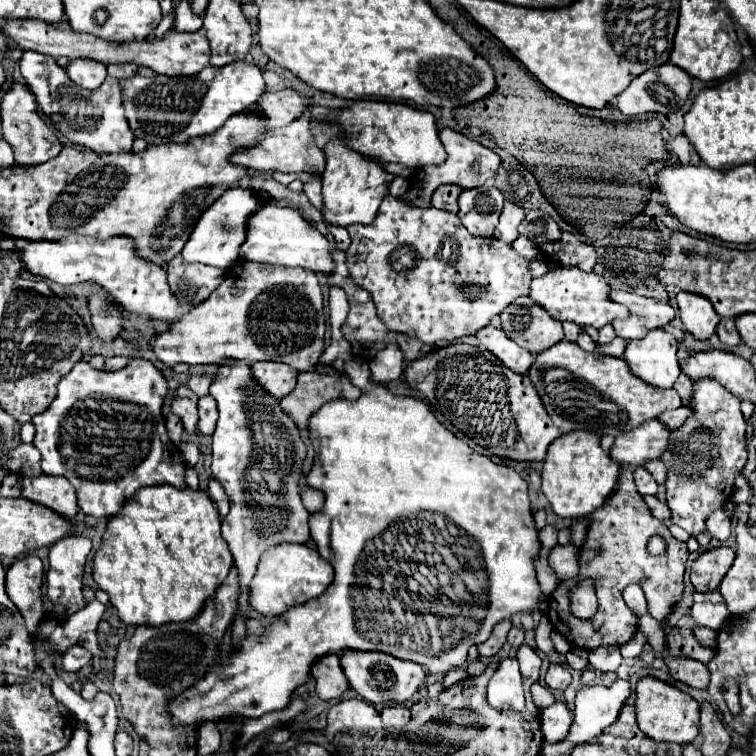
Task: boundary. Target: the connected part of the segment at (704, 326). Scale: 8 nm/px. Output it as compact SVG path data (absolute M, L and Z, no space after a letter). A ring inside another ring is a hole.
M678 292L676 300L684 328L696 340L708 340L716 332L716 326L720 322L720 316L714 312L710 300L690 292Z

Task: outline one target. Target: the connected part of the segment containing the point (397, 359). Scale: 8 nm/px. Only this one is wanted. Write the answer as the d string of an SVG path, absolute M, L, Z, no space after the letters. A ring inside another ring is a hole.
M388 344L382 352L378 352L378 356L370 362L370 370L372 370L372 382L376 384L384 384L390 380L396 380L402 374L402 352L398 348L398 344Z

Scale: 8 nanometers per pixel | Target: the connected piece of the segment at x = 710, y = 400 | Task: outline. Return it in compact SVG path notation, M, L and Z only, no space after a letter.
M710 378L694 380L688 408L692 414L680 428L670 432L670 446L660 460L668 468L666 504L672 514L670 520L690 536L696 536L706 530L706 516L730 500L734 480L748 460L746 422L740 410L740 400Z

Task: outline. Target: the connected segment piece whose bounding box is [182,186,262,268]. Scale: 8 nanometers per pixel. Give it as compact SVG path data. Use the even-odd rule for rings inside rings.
M228 188L196 222L196 228L190 234L182 250L182 258L186 262L198 262L216 268L232 268L238 260L238 250L246 240L248 218L262 206L258 194L250 188Z

